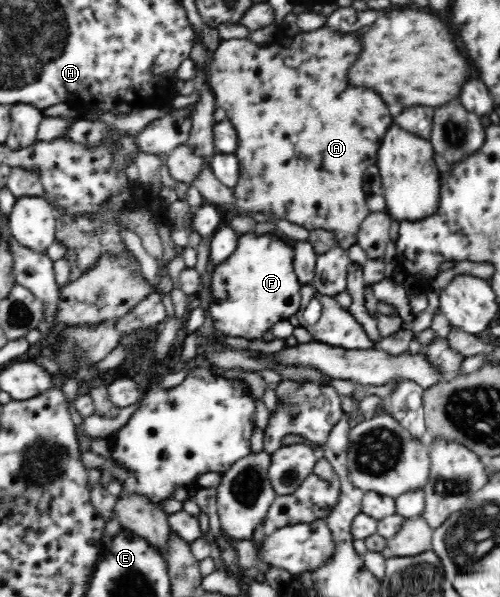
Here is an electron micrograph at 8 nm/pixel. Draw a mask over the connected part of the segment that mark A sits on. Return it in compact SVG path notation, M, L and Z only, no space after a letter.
M329 26L311 32L299 31L288 38L291 44L291 53L289 53L289 47L283 47L283 45L261 46L247 38L234 38L220 42L218 49L211 54L208 64L209 89L213 92L216 105L225 109L226 119L233 124L238 136L238 144L234 151L239 160L238 183L231 188L235 201L229 209L222 212L226 222L233 216L262 213L268 217L274 217L274 219L286 219L289 223L301 225L310 232L313 229L330 231L335 234L341 248L347 249L357 243L361 223L372 212L368 208L368 201L363 190L363 175L370 165L376 163L375 153L379 151L379 141L383 141L383 133L387 133L387 129L393 125L393 121L391 121L393 115L387 113L387 105L383 105L383 99L379 97L379 93L371 93L371 89L355 89L355 86L348 82L349 69L347 69L347 65L351 65L351 61L355 61L355 53L359 53L359 45L355 45L355 37L359 37L359 33L363 33L363 29L347 33L335 31Z

